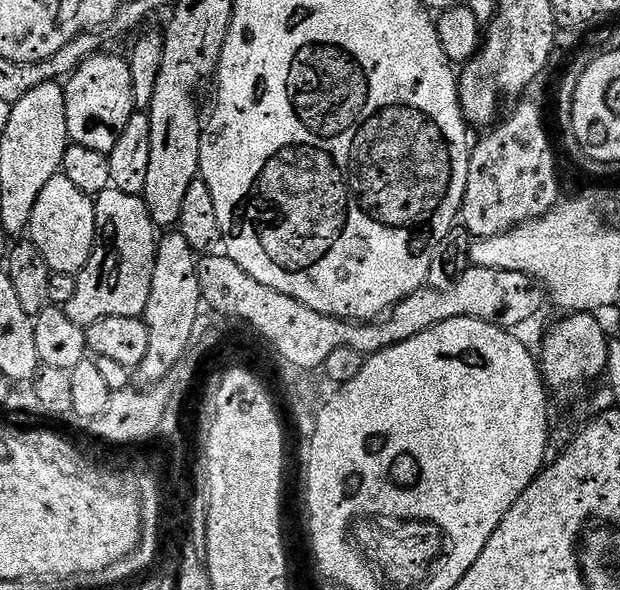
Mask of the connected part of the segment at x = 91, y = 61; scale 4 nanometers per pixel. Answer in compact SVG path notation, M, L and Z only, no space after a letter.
M92 55L80 64L71 76L67 77L63 85L66 98L66 126L68 139L73 144L86 146L86 150L98 150L105 154L112 152L118 146L118 138L122 138L122 130L130 122L130 118L137 112L134 98L134 78L130 74L130 63L120 56Z

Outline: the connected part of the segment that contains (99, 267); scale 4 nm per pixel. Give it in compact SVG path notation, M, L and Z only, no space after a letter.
M114 187L107 188L101 196L95 197L94 203L98 243L86 271L75 281L76 289L73 290L68 304L63 305L63 310L72 322L81 326L93 324L102 318L143 317L147 310L147 303L150 302L158 245L158 229L148 212L148 204L143 196L126 194Z

